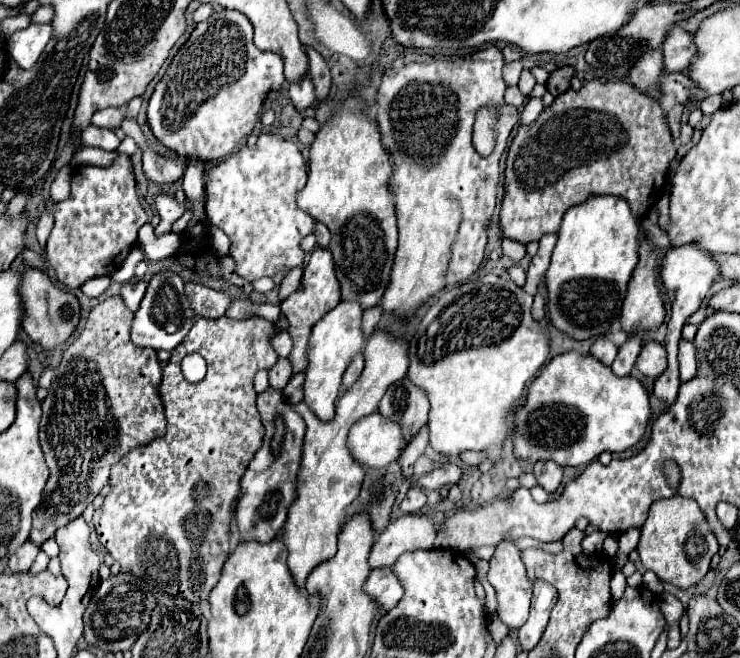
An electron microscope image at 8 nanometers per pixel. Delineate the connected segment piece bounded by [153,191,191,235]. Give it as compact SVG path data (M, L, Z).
M159 191L155 197L153 197L153 203L155 203L155 207L157 207L157 213L159 213L159 217L161 217L161 223L159 223L159 227L155 229L159 235L161 233L167 233L169 229L171 229L171 223L173 221L177 221L185 211L189 211L189 207L191 207L191 201L187 199L185 203L179 203L171 193L163 193L163 191Z

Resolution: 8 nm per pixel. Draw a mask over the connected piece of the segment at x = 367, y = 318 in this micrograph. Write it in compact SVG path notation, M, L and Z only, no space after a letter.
M379 305L365 309L365 313L363 313L363 333L365 333L365 337L369 337L371 329L375 329L375 325L381 319L381 313L383 313L383 309Z

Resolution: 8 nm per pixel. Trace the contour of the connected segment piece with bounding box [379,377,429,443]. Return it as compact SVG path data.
M405 377L403 381L397 381L387 389L379 403L379 413L383 413L383 417L397 421L403 429L405 443L409 443L411 437L427 423L427 393Z

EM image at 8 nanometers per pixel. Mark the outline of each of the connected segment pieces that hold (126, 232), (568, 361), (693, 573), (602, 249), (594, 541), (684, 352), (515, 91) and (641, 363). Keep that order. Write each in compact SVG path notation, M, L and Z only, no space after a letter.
M119 155L115 159L115 163L107 169L75 167L69 199L51 205L51 213L55 217L55 225L47 239L45 257L47 257L47 263L55 269L58 280L69 289L80 288L85 281L89 281L93 277L111 275L119 265L123 265L127 253L137 243L139 227L143 223L147 223L147 215L137 199L133 167L131 167L131 161L127 155Z
M563 353L553 357L539 373L539 377L531 383L529 395L525 405L517 411L515 417L515 455L521 459L527 459L531 463L539 459L551 459L557 465L587 465L593 459L597 459L603 451L609 453L621 453L637 445L647 429L647 423L651 419L651 407L649 407L649 393L641 385L641 381L633 375L617 377L611 367L603 365L591 355L581 353Z
M675 495L673 499L659 499L651 505L649 517L641 527L637 553L643 567L651 569L661 581L667 581L679 589L695 585L709 571L711 557L717 551L719 551L717 539L711 533L697 501Z
M595 195L585 203L571 207L563 215L557 243L551 255L551 265L545 273L547 283L547 311L551 323L573 339L595 339L611 329L621 315L621 305L627 293L627 283L635 265L639 263L639 221L633 217L627 201L617 195Z
M595 531L595 533L589 533L585 539L583 539L583 551L593 555L593 553L601 553L601 545L603 545L603 539L607 537L607 533L601 533L601 531Z
M681 339L679 341L679 379L681 383L695 377L695 367L697 367L695 345L687 339Z
M507 87L505 103L513 105L513 107L521 107L525 103L525 95L519 91L519 87Z
M647 341L637 357L637 369L645 377L659 377L667 367L667 351L657 341Z

